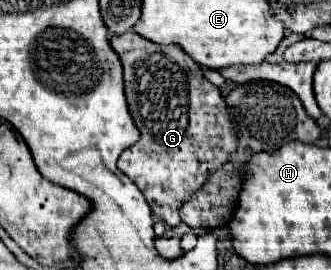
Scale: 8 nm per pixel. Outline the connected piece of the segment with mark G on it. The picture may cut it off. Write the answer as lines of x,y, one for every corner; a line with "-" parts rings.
125,32
111,38
113,50
119,54
123,62
125,72
125,92
127,102
131,108
131,116
141,130
141,138
135,146
127,148
119,156
119,170
127,174
139,190
145,194
153,214
163,220
169,226
179,224
179,210
181,206
209,180
211,172
219,170
223,164
229,162
229,158
237,152
239,138
233,130
233,122
229,116
229,108
225,104
225,98
221,96
219,88
213,86
205,76
199,64
191,60
183,52
183,48
175,44
155,44
137,32

